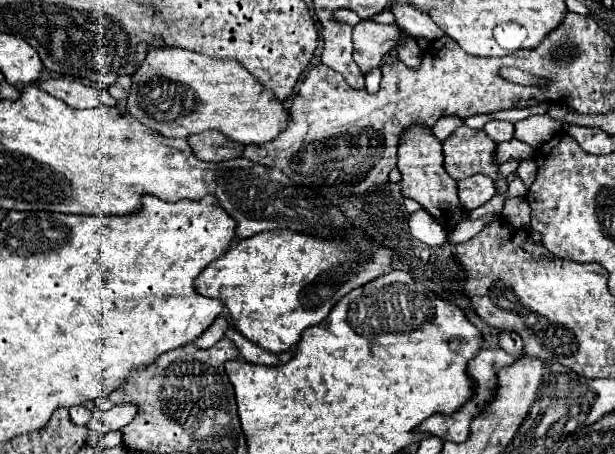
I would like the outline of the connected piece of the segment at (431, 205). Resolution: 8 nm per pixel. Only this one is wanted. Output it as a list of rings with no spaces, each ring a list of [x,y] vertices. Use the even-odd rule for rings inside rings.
[[[422,124],[410,126],[402,134],[402,142],[398,148],[398,170],[402,172],[402,194],[406,198],[416,200],[428,214],[432,214],[448,232],[452,232],[458,220],[464,220],[468,210],[458,200],[458,186],[456,180],[450,178],[444,170],[444,156],[442,156],[442,142],[432,138],[430,128]]]

